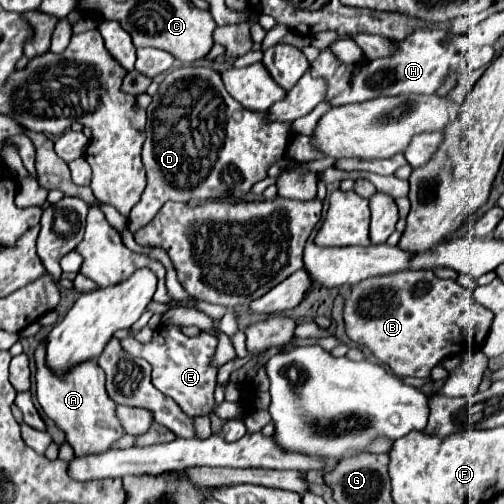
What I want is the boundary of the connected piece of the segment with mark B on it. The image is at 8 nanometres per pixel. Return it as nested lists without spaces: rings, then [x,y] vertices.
[[[401,271],[395,275],[371,277],[357,283],[345,299],[345,329],[347,337],[357,345],[369,347],[371,353],[381,359],[395,375],[429,377],[431,369],[445,357],[463,355],[467,343],[471,341],[471,351],[479,351],[485,337],[493,325],[495,313],[473,299],[471,289],[459,285],[455,279],[439,279],[433,271]]]

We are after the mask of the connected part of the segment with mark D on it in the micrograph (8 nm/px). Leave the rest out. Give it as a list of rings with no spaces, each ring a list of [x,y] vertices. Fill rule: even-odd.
[[[261,49],[249,51],[235,61],[235,67],[243,69],[227,69],[221,73],[223,79],[205,65],[179,67],[163,79],[147,107],[147,139],[143,145],[147,187],[129,215],[135,225],[151,223],[165,201],[187,203],[227,195],[243,199],[251,185],[265,179],[269,167],[285,157],[289,137],[293,137],[291,121],[271,121],[265,111],[285,99],[287,91],[271,79],[263,63],[257,63],[261,59]]]

